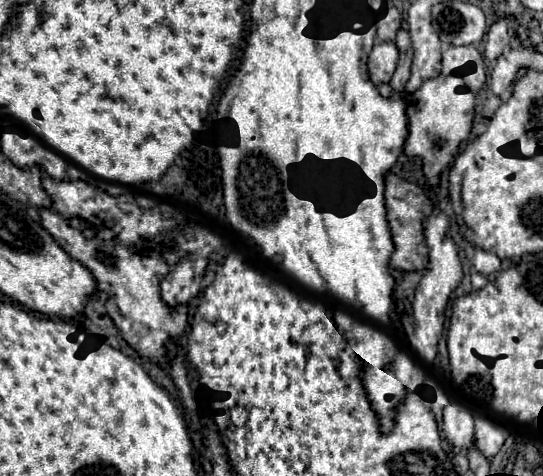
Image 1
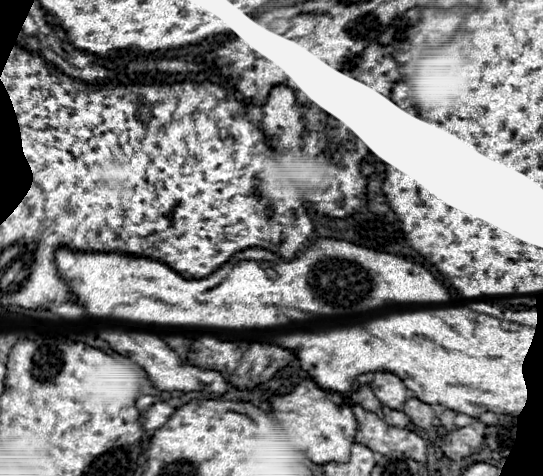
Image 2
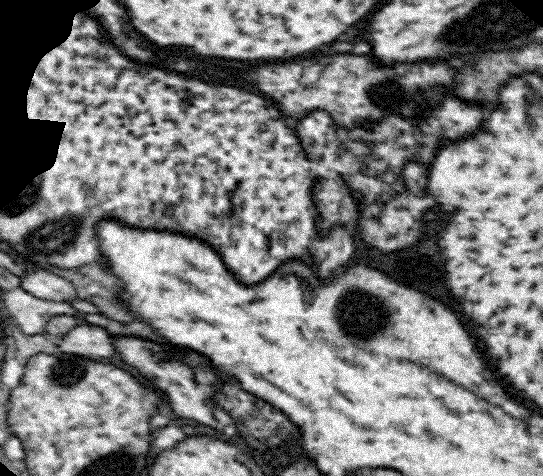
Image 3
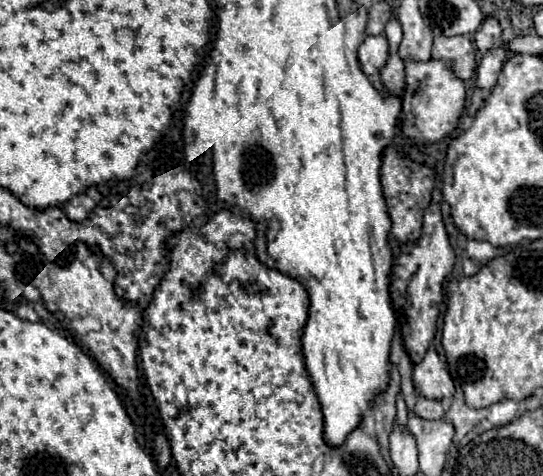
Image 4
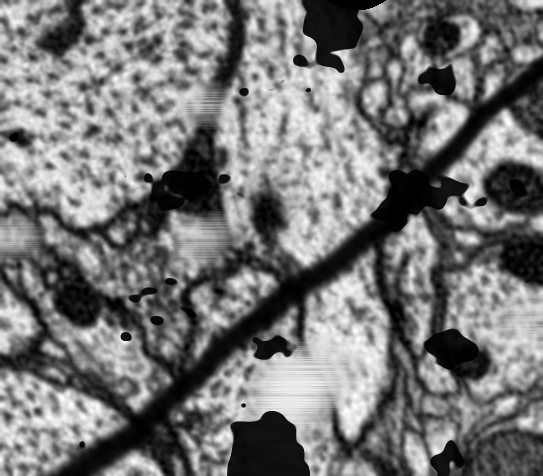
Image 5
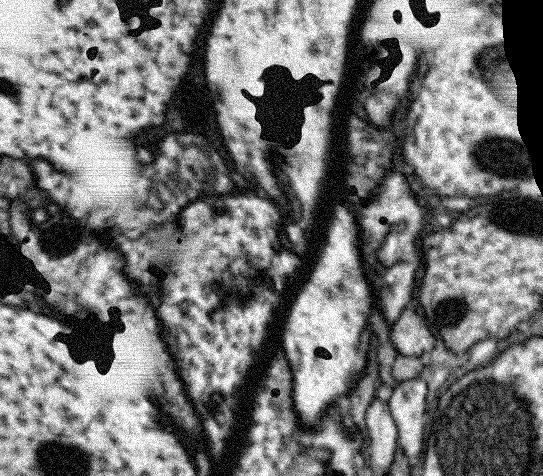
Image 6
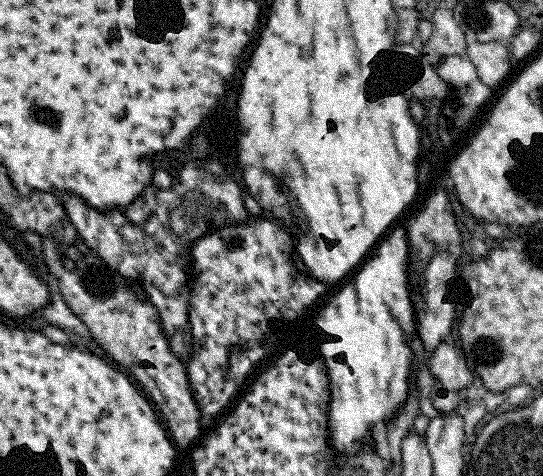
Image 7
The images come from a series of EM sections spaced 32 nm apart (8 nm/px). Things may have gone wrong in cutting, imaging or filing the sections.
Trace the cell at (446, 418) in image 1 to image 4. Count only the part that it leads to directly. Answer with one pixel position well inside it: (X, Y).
(404, 453)

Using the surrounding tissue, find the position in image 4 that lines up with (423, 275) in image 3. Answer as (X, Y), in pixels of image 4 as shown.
(170, 160)

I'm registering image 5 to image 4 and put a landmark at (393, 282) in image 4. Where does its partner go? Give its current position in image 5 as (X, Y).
(381, 274)

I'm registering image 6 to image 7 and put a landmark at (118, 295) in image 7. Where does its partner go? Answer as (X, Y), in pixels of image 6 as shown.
(79, 249)

